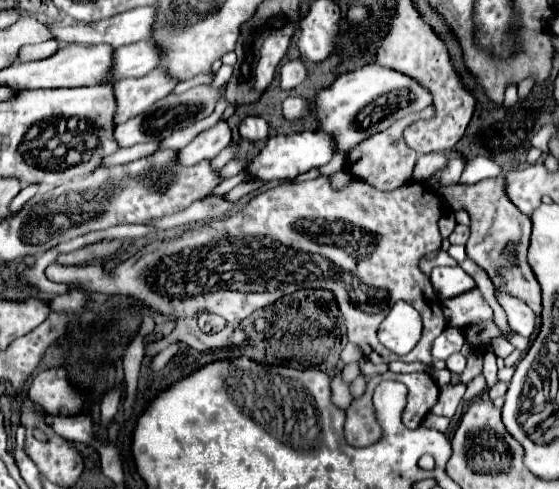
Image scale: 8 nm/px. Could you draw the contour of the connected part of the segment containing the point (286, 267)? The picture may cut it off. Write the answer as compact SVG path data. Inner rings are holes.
M319 176L315 180L307 180L301 184L287 184L269 188L251 202L235 212L229 218L213 220L205 226L197 226L187 230L179 238L153 242L143 248L143 254L135 260L127 260L119 264L113 272L103 270L101 266L61 266L51 264L45 270L45 276L51 282L65 282L65 284L81 284L93 292L103 294L125 294L133 296L139 302L161 310L163 314L177 316L177 326L169 334L169 338L149 344L149 354L157 354L171 342L187 342L189 346L210 352L211 348L240 346L245 340L243 330L239 328L241 320L251 316L255 310L261 310L275 300L283 298L285 294L293 294L295 290L331 290L335 294L335 302L339 306L341 318L345 320L347 338L349 342L361 346L373 364L389 364L395 360L401 362L421 362L431 368L431 342L445 330L447 322L443 318L441 300L437 298L429 278L419 270L419 258L427 252L441 248L441 232L439 232L439 218L445 214L445 206L441 200L433 196L429 202L425 198L425 188L417 182L403 184L391 192L381 192L371 188L371 184L363 180L353 180L347 188L335 190L327 176ZM397 300L409 302L423 318L423 334L419 344L405 356L395 356L377 340L377 328L383 322L383 316ZM199 310L209 310L227 320L225 334L203 334L197 328L197 314Z

